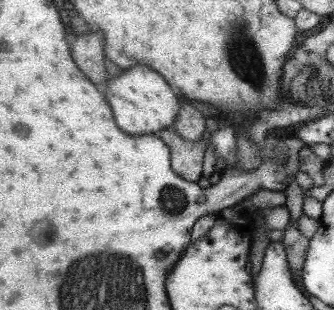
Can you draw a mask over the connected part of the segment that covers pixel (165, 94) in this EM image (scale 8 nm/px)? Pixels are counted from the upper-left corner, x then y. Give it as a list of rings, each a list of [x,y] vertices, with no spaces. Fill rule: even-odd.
[[[143,65],[123,70],[119,76],[109,79],[107,95],[109,103],[113,103],[113,111],[117,111],[117,123],[121,123],[121,131],[129,131],[129,135],[149,135],[174,125],[181,109],[177,95],[167,82],[163,81],[158,71]]]

